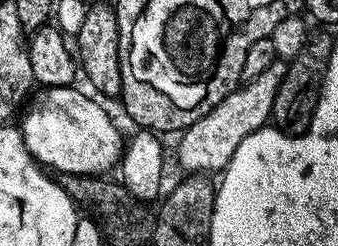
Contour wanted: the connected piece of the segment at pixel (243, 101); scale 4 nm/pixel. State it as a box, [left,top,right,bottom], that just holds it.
[178,59,288,175]

